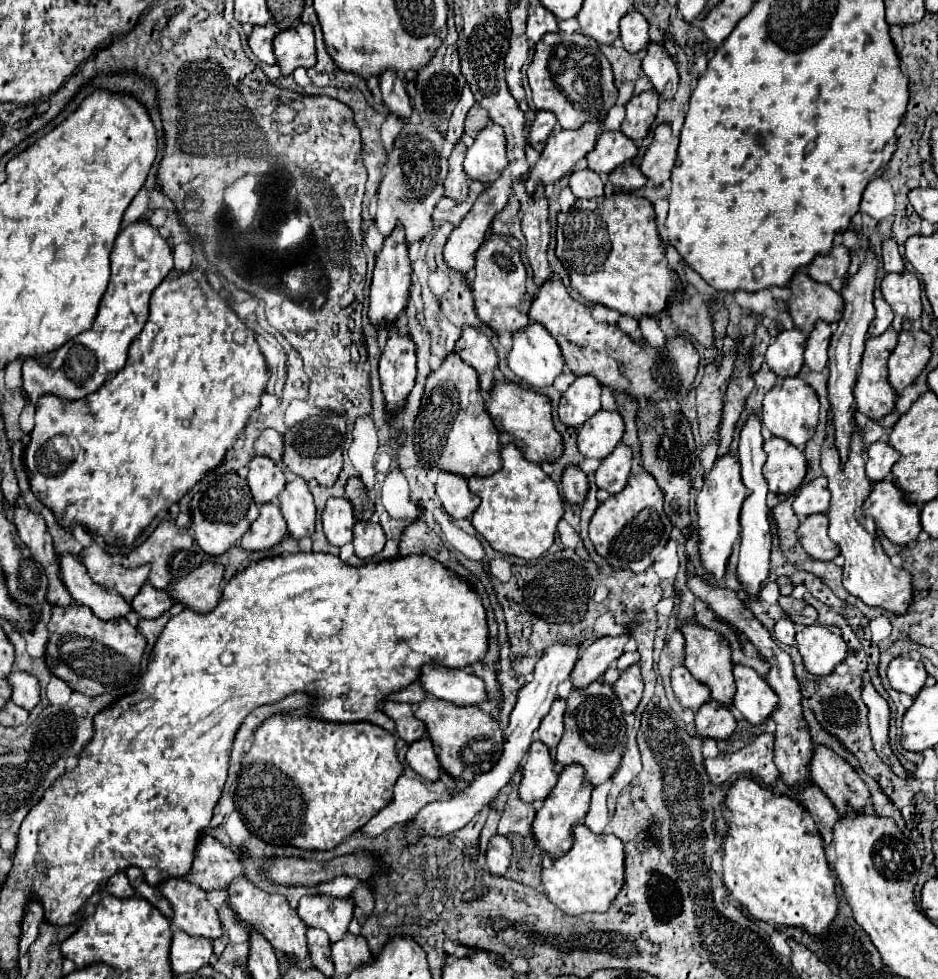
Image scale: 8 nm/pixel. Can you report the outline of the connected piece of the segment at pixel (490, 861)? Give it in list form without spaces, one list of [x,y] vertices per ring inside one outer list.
[[[495,835],[489,839],[487,845],[487,867],[493,875],[503,875],[511,863],[511,855],[513,855],[513,847],[509,843],[507,837]]]

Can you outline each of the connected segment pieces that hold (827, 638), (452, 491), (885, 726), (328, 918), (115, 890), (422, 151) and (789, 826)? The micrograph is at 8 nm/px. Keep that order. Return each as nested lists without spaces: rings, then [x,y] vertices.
[[[809,625],[797,633],[803,665],[813,675],[829,675],[847,657],[847,643],[835,625]]]
[[[439,471],[437,495],[441,499],[443,509],[453,519],[469,519],[479,507],[479,497],[469,491],[467,479],[461,479],[459,475],[453,473]]]
[[[871,683],[863,685],[863,701],[869,707],[869,729],[871,729],[875,751],[879,753],[881,761],[887,763],[893,769],[895,775],[899,775],[903,779],[911,779],[913,773],[903,769],[903,765],[899,763],[899,759],[893,755],[893,751],[889,747],[889,719],[891,719],[891,711],[889,711],[887,701],[873,689]]]
[[[313,895],[299,901],[297,913],[307,927],[317,927],[329,933],[331,943],[339,941],[353,919],[353,901],[335,899],[331,895]]]
[[[123,871],[115,873],[109,879],[105,889],[107,889],[107,893],[111,893],[115,897],[133,897],[135,895],[135,891],[133,891],[133,887],[131,887],[131,883],[129,883],[129,879],[127,879],[127,875]]]
[[[407,121],[393,145],[393,149],[387,153],[387,173],[379,185],[379,193],[377,193],[377,213],[375,213],[375,225],[383,235],[389,235],[395,227],[397,221],[403,223],[405,231],[407,231],[407,243],[419,241],[423,239],[433,223],[431,223],[431,213],[437,205],[437,201],[443,197],[443,179],[447,175],[447,159],[441,155],[445,145],[443,135],[439,133],[439,129],[431,127],[431,125],[423,125],[423,123],[411,123]]]
[[[739,777],[727,791],[723,805],[731,811],[723,841],[723,881],[731,895],[757,919],[775,925],[795,925],[809,933],[825,931],[837,915],[835,875],[825,859],[823,839],[811,815],[793,799],[773,795],[751,777]]]

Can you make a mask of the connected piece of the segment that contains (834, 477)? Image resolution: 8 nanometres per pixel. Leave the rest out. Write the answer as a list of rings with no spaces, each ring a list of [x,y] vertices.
[[[829,421],[829,435],[825,439],[821,467],[823,473],[829,479],[829,491],[831,491],[831,507],[829,507],[829,537],[841,547],[841,555],[845,557],[843,565],[843,587],[847,593],[859,597],[869,607],[879,607],[889,611],[891,615],[903,615],[907,613],[911,601],[913,601],[913,587],[911,587],[911,575],[903,571],[901,567],[895,567],[891,559],[885,555],[877,529],[871,517],[865,517],[861,507],[863,501],[871,493],[871,481],[865,475],[865,447],[861,431],[857,429],[851,439],[851,451],[845,465],[839,463],[839,453],[833,445],[833,427]]]

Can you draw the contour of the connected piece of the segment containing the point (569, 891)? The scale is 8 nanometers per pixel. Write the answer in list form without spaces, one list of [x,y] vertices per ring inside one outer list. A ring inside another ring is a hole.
[[[585,825],[575,827],[575,845],[571,851],[555,859],[551,869],[543,869],[541,881],[549,899],[569,915],[591,911],[607,911],[625,879],[625,851],[615,835],[595,835]]]

